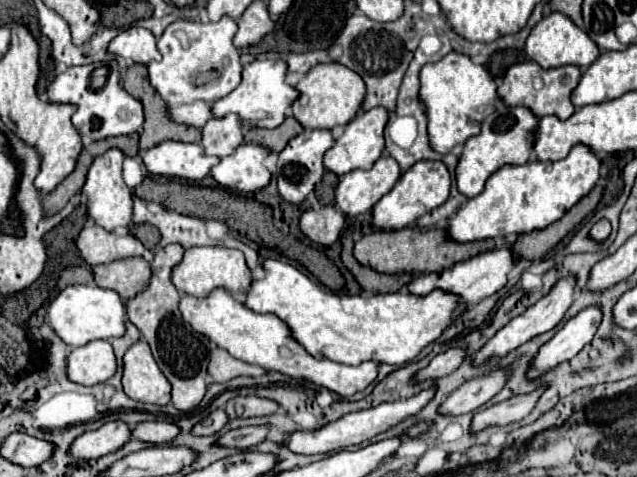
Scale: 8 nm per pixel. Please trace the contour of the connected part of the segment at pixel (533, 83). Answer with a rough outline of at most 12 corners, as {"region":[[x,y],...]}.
{"region":[[534,61],[506,71],[498,97],[538,117],[566,121],[580,67],[542,69]]}

